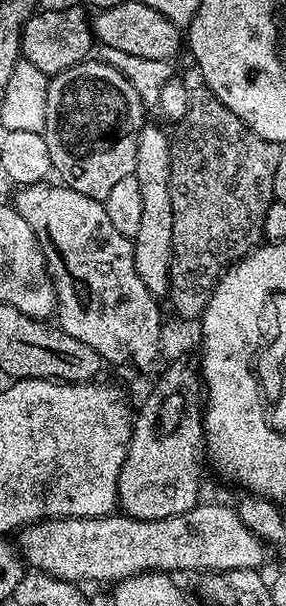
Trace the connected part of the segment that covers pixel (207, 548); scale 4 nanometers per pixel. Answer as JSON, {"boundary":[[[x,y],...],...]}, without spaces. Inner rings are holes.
{"boundary":[[[199,504],[188,512],[164,520],[136,520],[118,512],[105,518],[51,518],[25,527],[17,535],[16,545],[27,567],[75,584],[83,584],[82,582],[117,584],[137,574],[175,572],[174,570],[202,570],[201,572],[258,570],[268,551],[262,538],[244,526],[235,507],[230,504],[229,506]]]}

